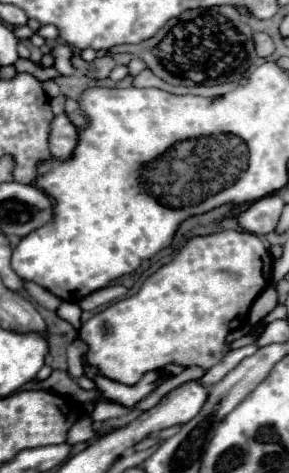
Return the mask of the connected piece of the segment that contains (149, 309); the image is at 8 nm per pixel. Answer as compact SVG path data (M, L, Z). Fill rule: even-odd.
M221 231L207 237L195 237L177 253L171 263L153 273L143 283L139 293L109 305L81 325L79 337L89 345L87 361L95 365L101 375L125 385L133 385L147 371L161 369L169 363L179 363L185 367L201 365L209 369L223 357L227 333L247 321L253 299L271 283L271 271L273 257L263 241L253 233Z

